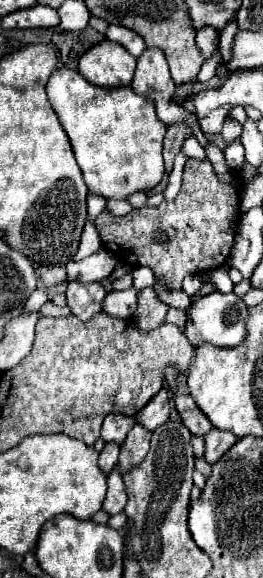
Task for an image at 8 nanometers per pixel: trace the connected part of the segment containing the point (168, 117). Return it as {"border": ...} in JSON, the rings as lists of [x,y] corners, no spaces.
{"border":[[[147,48],[141,58],[137,58],[131,88],[155,102],[157,116],[163,124],[171,126],[179,124],[179,120],[191,120],[191,112],[175,98],[175,82],[169,76],[167,58],[159,48]]]}

